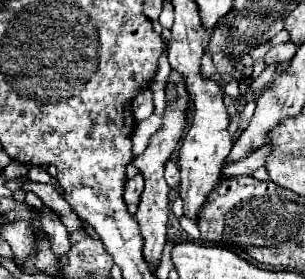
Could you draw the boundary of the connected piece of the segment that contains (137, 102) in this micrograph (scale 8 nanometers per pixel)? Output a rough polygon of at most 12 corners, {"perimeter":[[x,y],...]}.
{"perimeter":[[142,90],[132,100],[134,119],[140,122],[154,112],[153,94]]}

